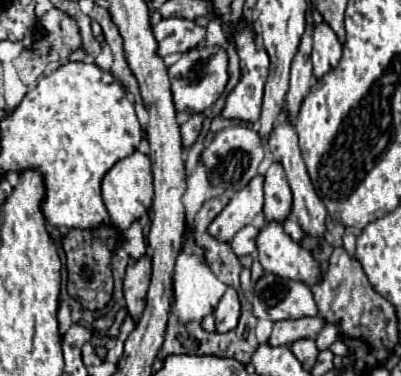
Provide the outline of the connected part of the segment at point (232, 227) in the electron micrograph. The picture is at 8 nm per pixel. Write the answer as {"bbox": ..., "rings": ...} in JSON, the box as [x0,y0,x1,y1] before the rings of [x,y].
{"bbox":[208,175,264,241],"rings":[[[256,175],[244,189],[236,191],[224,211],[208,227],[210,235],[220,241],[232,241],[232,237],[262,213],[264,205],[264,175]]]}

